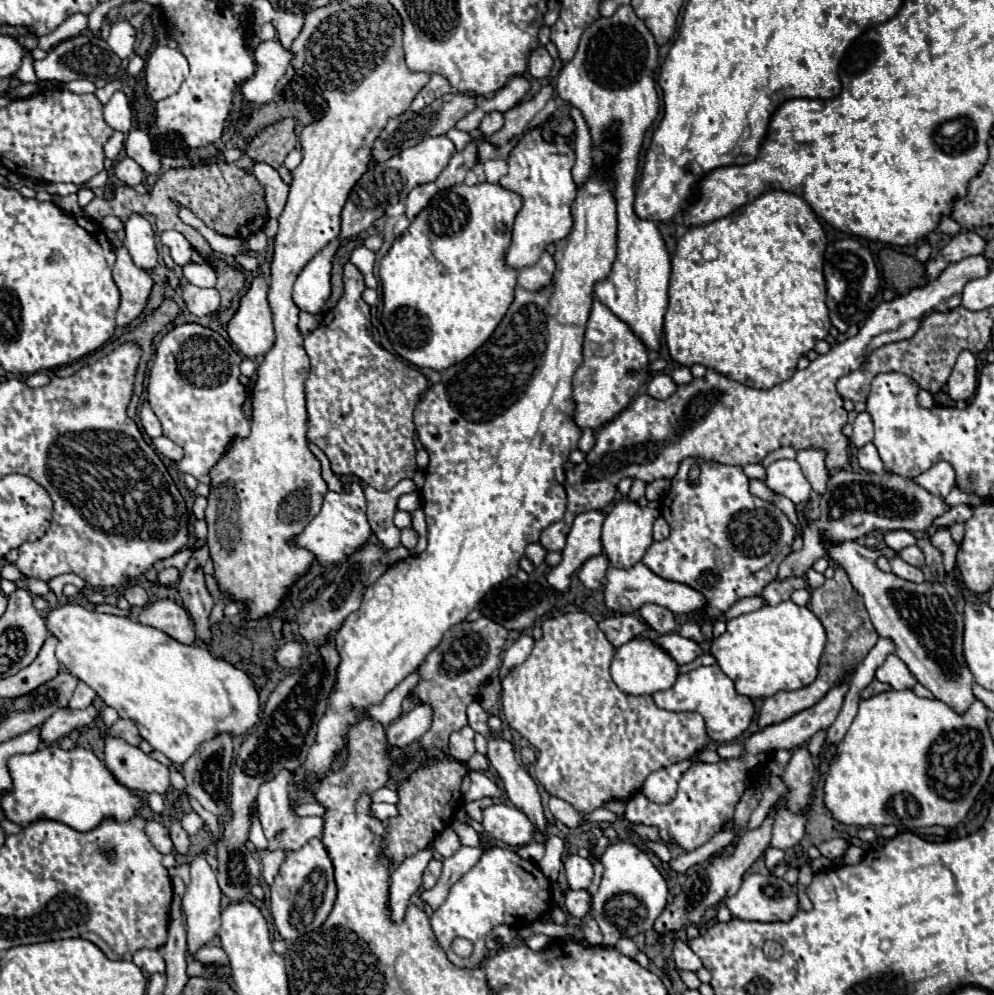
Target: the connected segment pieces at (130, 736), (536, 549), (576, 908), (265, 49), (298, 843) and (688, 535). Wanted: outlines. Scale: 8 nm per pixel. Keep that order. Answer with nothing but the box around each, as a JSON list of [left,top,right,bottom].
[[111,720,141,746],[527,542,547,566],[565,892,589,918],[241,40,293,104],[257,770,323,850],[643,458,795,620]]

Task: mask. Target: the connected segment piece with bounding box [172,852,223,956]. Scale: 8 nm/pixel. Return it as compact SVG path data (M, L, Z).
M197 854L191 862L191 882L185 884L183 881L178 881L178 877L173 879L174 894L183 898L183 912L187 916L187 950L193 956L203 944L211 942L221 926L221 890L217 886L217 878L215 872L211 870L211 866L205 860L205 854Z

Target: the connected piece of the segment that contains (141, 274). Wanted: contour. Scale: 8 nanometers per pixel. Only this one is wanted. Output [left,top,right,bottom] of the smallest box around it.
[113,246,153,326]

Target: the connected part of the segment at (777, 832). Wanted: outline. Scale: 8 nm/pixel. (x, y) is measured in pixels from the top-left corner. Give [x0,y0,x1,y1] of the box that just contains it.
[769,804,807,850]

